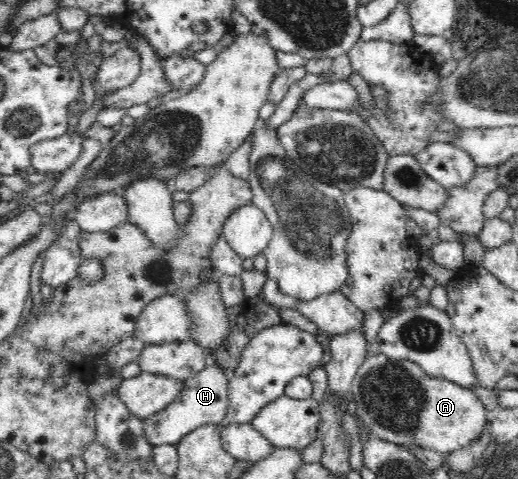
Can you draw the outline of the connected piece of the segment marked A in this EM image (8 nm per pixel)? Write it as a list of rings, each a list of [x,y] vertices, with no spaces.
[[[382,352],[366,356],[351,383],[353,400],[347,405],[353,416],[361,417],[373,437],[401,446],[422,446],[448,454],[473,442],[490,420],[490,413],[470,388],[428,375],[410,360],[392,360]]]

